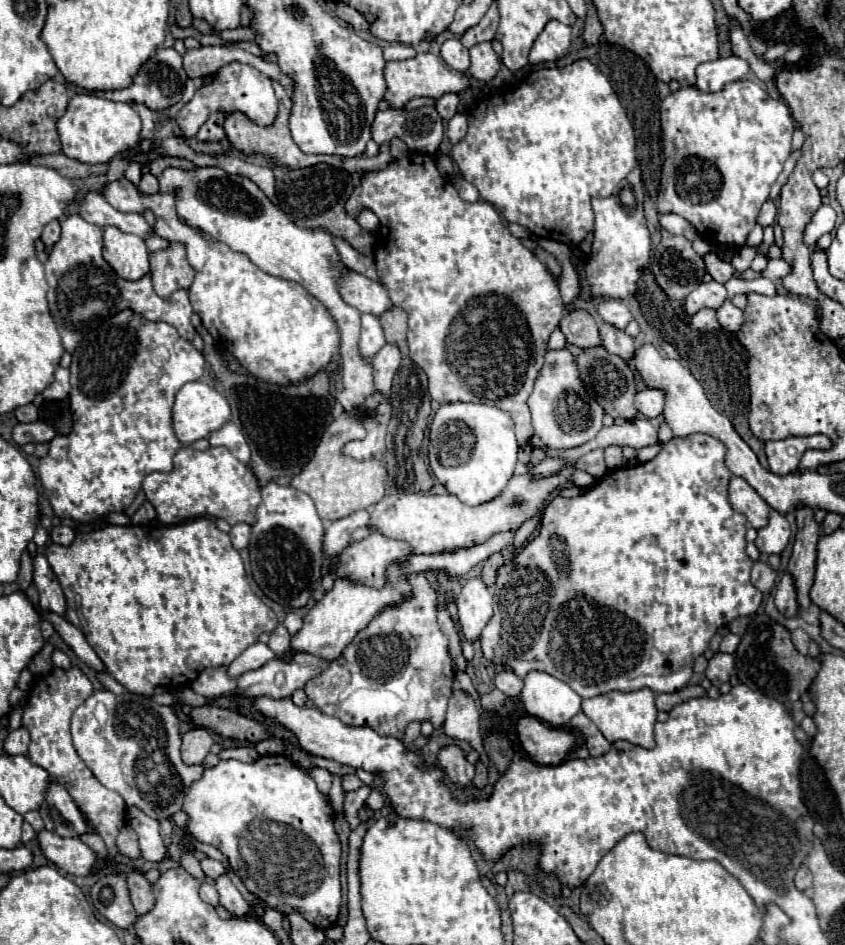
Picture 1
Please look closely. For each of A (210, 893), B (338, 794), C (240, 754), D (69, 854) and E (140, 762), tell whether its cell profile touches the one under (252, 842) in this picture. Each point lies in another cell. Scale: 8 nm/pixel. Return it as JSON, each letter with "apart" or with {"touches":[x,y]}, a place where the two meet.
{"A":"apart","B":{"touches":[331,805]},"C":{"touches":[240,761]},"D":"apart","E":{"touches":[189,787]}}

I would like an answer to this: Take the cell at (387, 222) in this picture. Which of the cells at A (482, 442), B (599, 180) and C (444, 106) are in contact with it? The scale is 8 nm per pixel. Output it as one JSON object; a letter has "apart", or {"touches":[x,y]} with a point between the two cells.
{"A":{"touches":[490,405]},"B":{"touches":[495,209]},"C":"apart"}

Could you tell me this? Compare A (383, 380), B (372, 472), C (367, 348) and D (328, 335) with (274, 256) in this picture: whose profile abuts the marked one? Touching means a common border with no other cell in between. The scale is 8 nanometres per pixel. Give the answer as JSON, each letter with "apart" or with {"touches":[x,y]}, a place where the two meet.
{"A":{"touches":[371,377]},"B":{"touches":[354,410]},"C":{"touches":[358,342]},"D":{"touches":[255,265]}}

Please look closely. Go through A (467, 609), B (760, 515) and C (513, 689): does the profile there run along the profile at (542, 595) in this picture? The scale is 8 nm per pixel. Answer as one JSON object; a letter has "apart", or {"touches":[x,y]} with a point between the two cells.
{"A":{"touches":[491,617]},"B":{"touches":[731,505]},"C":{"touches":[514,673]}}

